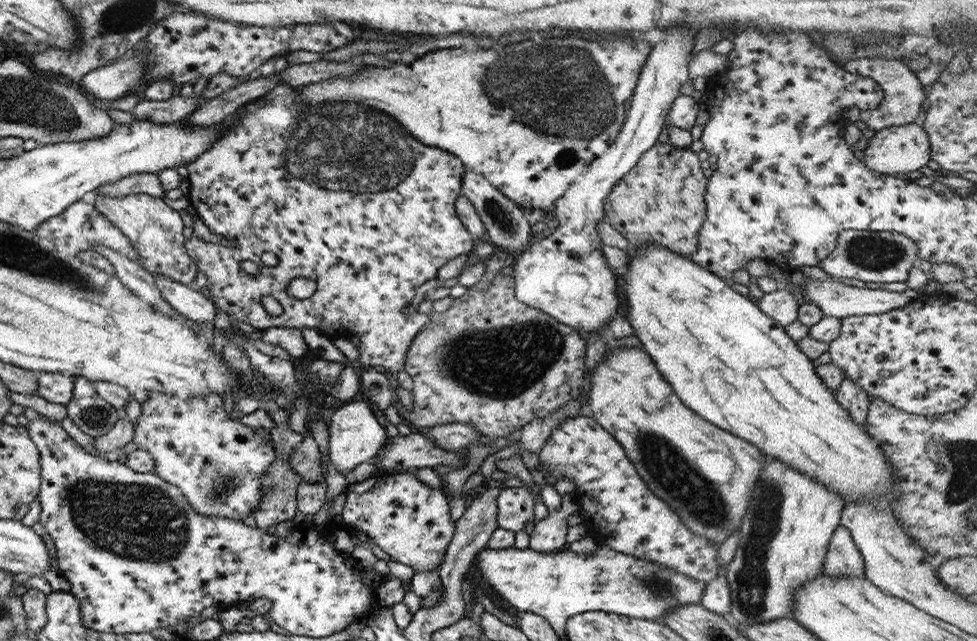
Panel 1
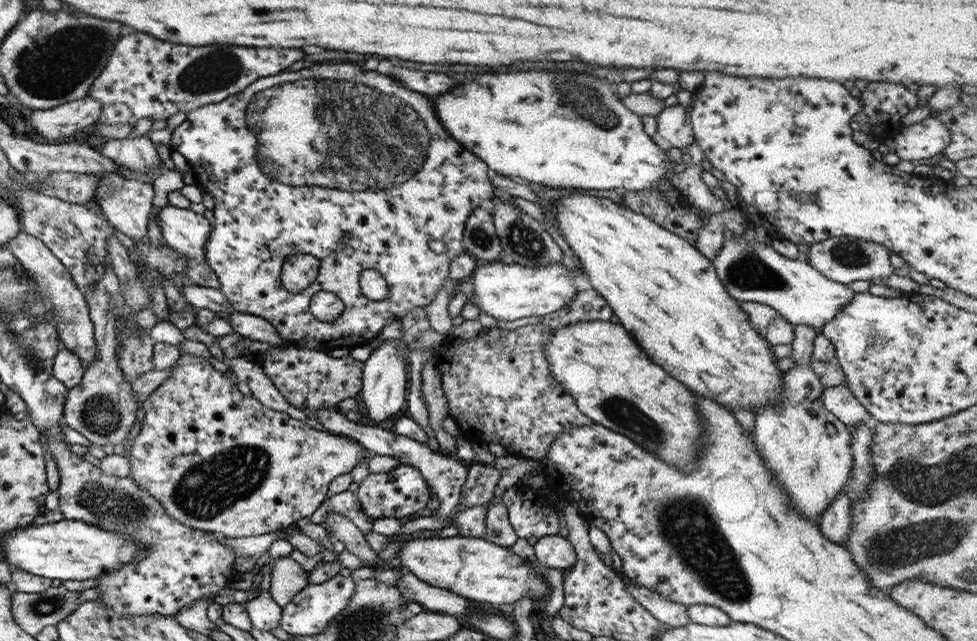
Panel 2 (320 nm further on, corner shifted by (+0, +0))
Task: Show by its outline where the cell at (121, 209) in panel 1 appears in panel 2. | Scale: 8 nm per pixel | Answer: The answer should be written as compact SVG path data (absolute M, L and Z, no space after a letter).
M165 205L159 211L157 220L159 220L164 243L186 260L186 281L197 286L219 289L217 277L204 257L204 246L211 229L207 219L203 215L191 211L191 209Z

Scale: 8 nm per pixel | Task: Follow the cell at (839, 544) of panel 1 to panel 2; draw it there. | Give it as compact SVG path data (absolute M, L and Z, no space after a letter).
M841 489L835 498L825 507L817 520L821 534L831 542L844 546L849 528L851 528L850 508L852 500Z

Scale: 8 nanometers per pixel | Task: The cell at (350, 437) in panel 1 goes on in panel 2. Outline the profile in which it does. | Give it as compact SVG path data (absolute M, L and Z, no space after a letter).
M385 339L385 342L372 352L362 364L362 385L360 390L361 402L365 407L367 424L372 427L384 420L391 418L403 406L405 402L405 382L408 382L406 374L406 360L396 354L399 348L397 340Z

